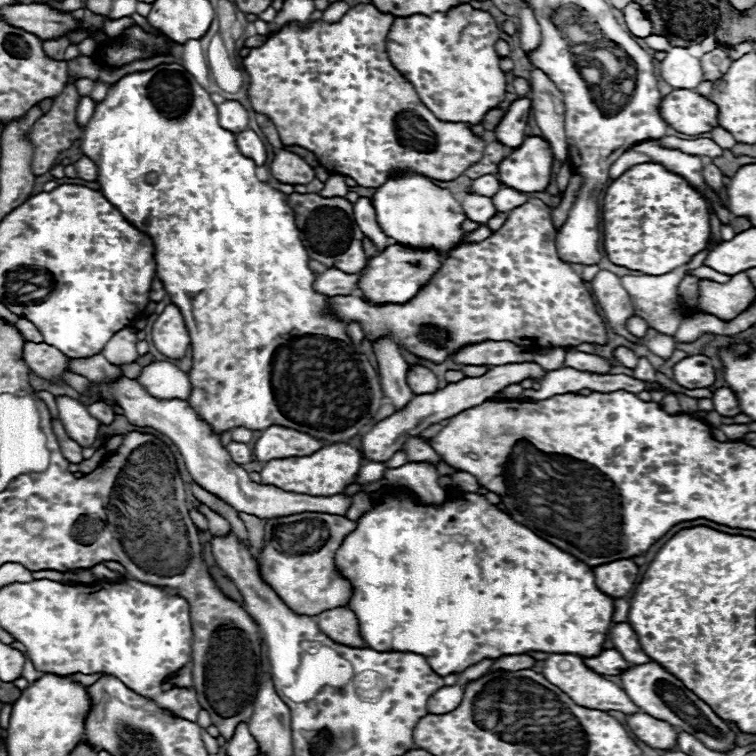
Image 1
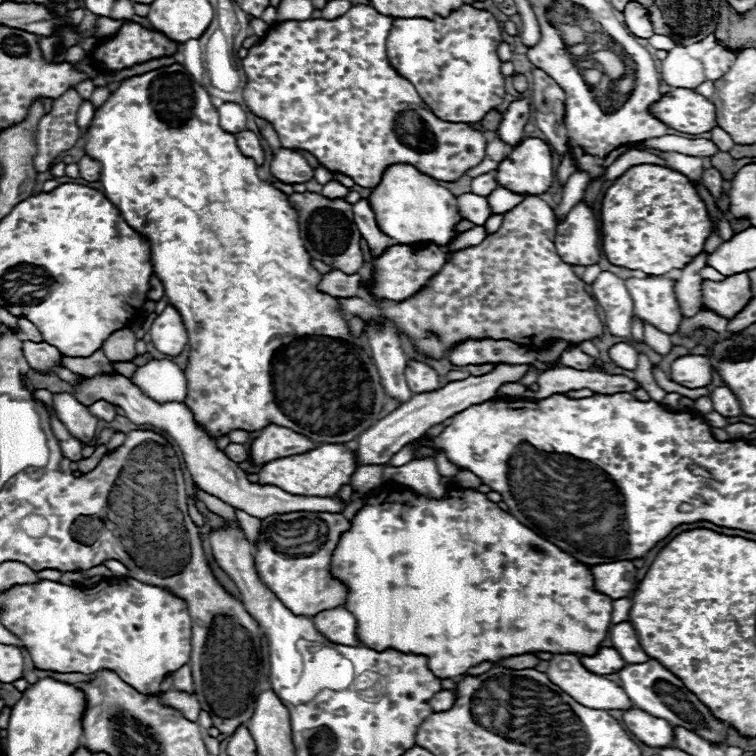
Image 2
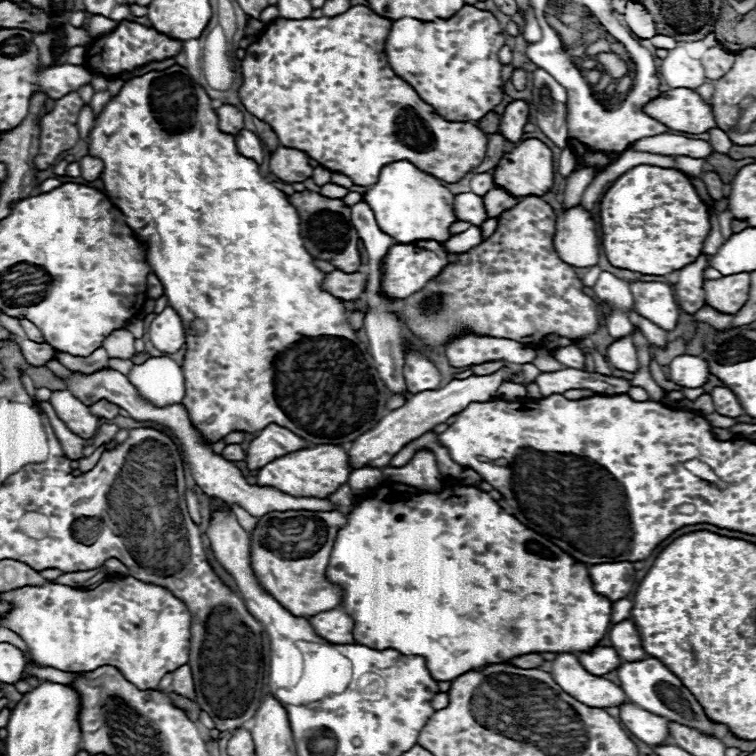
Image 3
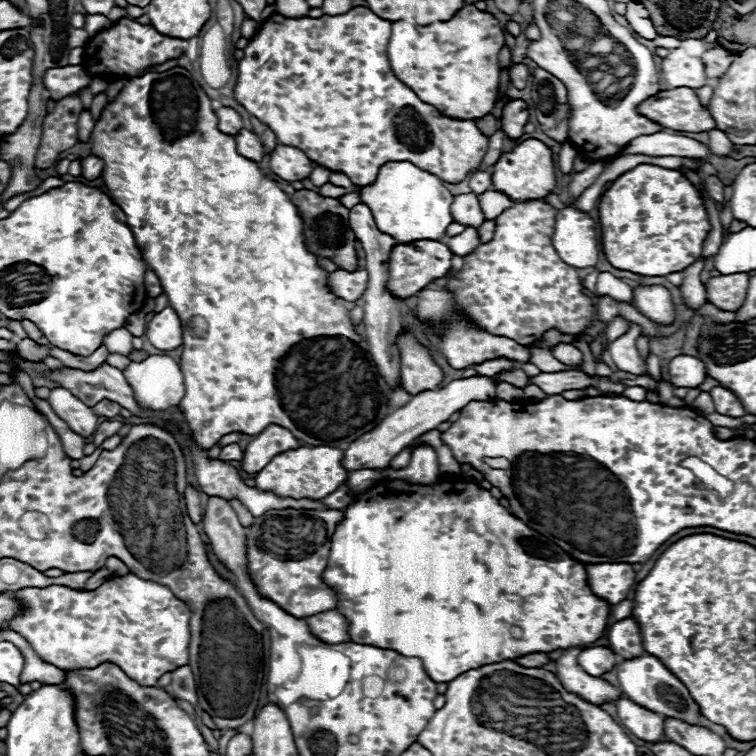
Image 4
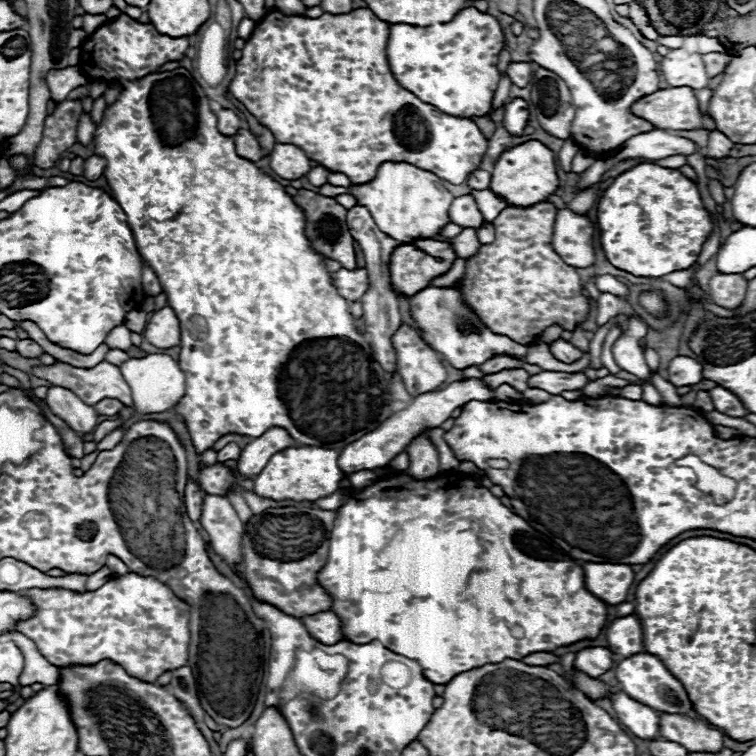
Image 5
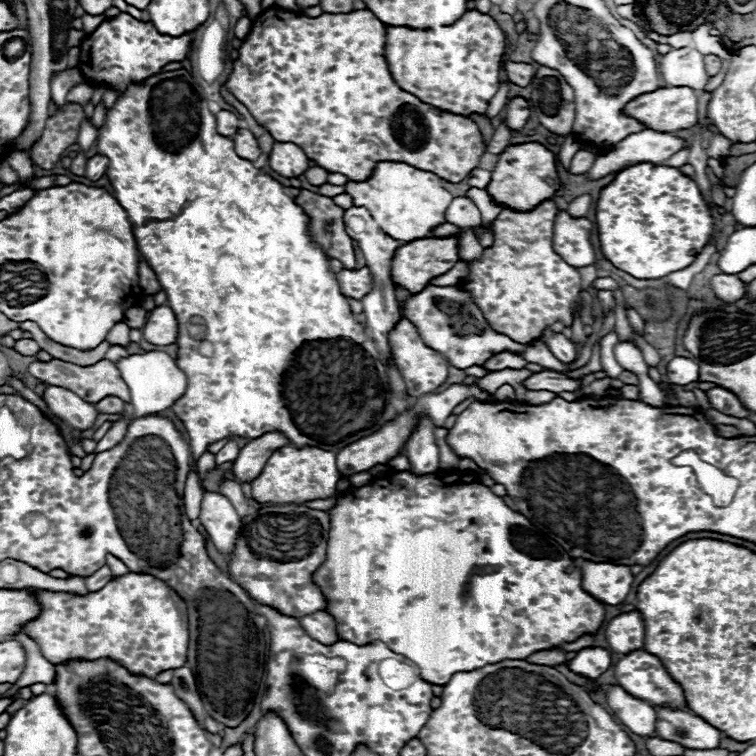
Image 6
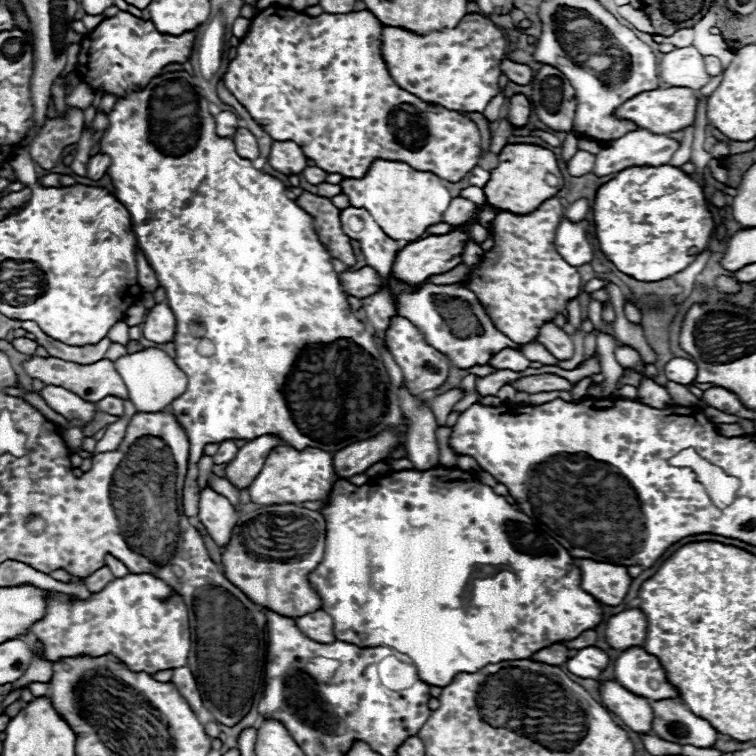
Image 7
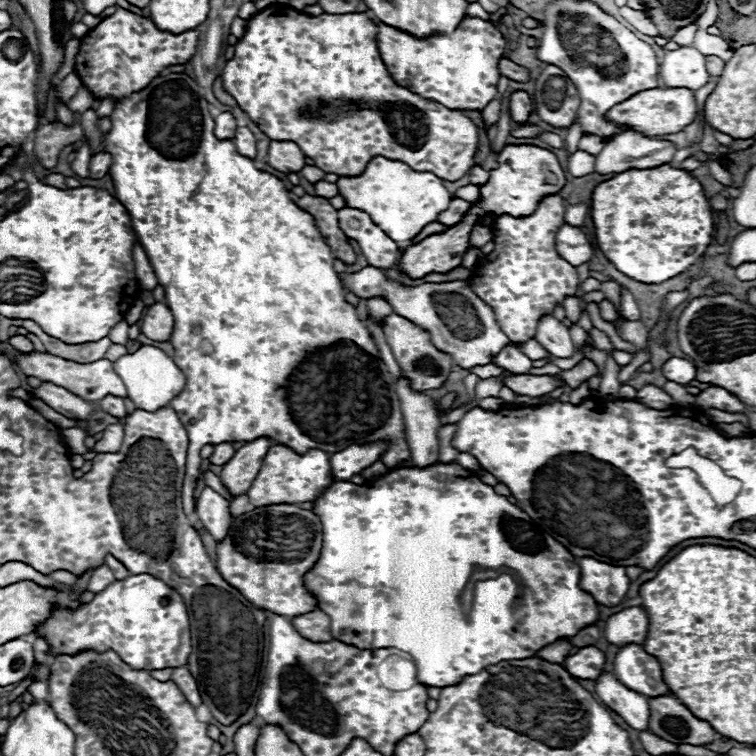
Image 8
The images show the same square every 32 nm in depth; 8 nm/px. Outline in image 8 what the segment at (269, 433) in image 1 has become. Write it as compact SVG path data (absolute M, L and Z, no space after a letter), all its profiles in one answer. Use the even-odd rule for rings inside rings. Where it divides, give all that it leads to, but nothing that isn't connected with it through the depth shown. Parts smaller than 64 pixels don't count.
M258 438L258 440L246 442L222 466L220 480L232 496L246 494L246 490L250 488L250 484L254 482L254 478L262 466L262 460L264 460L270 444L272 444L270 438Z

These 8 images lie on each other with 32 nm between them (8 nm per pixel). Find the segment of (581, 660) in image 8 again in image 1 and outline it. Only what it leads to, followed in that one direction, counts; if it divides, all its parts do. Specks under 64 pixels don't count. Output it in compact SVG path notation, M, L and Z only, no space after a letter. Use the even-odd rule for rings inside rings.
M604 648L600 654L596 656L584 656L584 664L594 670L596 674L604 674L604 676L612 676L612 674L620 674L622 670L628 668L628 662L624 662L622 654L616 652L614 648Z

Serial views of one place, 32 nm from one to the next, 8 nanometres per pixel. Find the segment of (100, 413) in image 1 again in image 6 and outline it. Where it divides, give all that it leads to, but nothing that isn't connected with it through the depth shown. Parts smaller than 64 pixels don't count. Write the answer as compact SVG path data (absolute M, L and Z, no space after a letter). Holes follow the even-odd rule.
M108 396L100 402L96 402L94 406L98 412L104 412L104 414L122 414L122 410L124 410L124 402L120 398L114 398L114 396Z

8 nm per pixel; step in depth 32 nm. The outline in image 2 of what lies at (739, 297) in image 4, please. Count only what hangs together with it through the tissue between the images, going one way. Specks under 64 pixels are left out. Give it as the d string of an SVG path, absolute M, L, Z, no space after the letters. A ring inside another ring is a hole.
M746 272L726 276L722 282L704 280L702 282L702 294L704 294L704 308L714 310L720 316L736 316L750 300L750 278Z

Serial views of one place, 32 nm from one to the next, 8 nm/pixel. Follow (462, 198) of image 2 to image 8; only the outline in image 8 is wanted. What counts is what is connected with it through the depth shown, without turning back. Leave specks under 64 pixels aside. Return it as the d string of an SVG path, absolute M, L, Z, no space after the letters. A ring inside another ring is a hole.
M452 198L450 206L438 214L438 222L444 226L454 226L456 222L462 220L462 216L468 212L468 208L470 208L470 202L464 202L460 198Z

